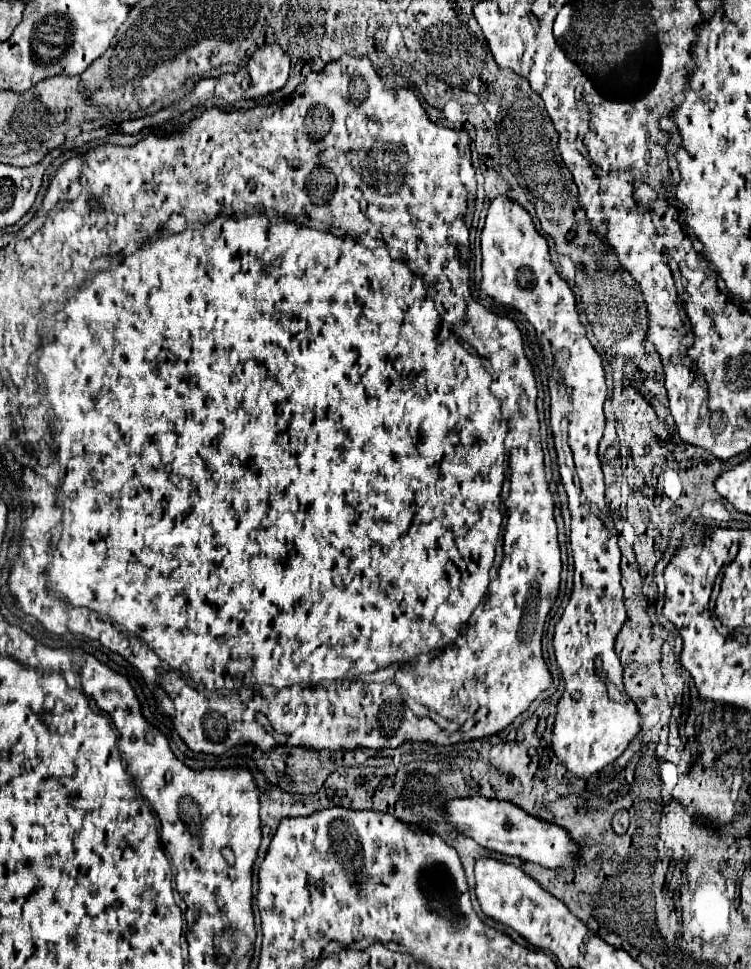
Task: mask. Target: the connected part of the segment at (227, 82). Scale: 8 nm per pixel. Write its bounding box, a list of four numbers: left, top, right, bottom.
[191,43,291,105]

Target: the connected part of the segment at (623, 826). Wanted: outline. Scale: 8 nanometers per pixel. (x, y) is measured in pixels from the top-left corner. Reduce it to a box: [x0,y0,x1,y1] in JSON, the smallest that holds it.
[611,809,629,835]

